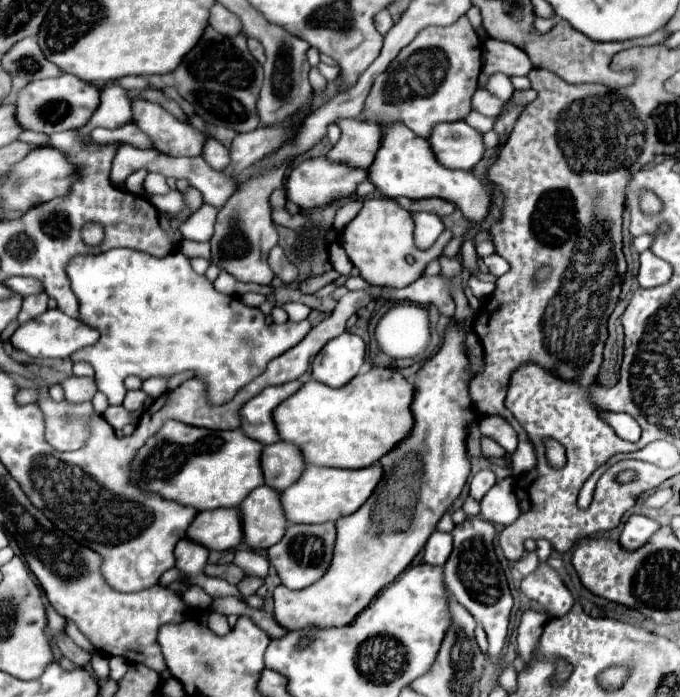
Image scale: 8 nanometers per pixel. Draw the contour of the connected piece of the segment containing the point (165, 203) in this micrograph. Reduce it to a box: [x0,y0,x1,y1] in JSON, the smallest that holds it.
[148,190,186,214]

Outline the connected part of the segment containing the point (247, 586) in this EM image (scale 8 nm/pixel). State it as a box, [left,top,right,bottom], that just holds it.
[238,576,264,596]

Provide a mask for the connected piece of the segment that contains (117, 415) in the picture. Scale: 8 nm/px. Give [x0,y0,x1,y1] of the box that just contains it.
[102,406,138,432]

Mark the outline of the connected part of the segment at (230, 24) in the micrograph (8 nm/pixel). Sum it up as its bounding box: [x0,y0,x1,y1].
[210,2,242,36]

